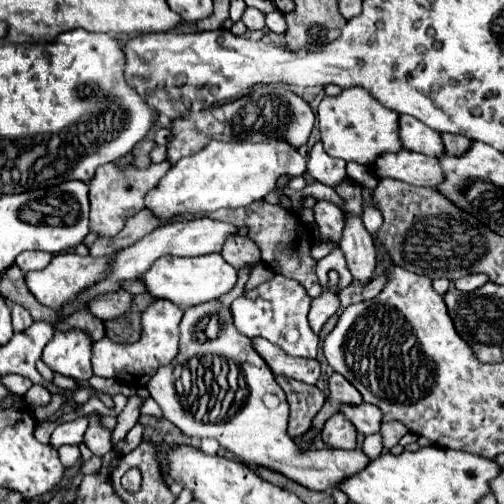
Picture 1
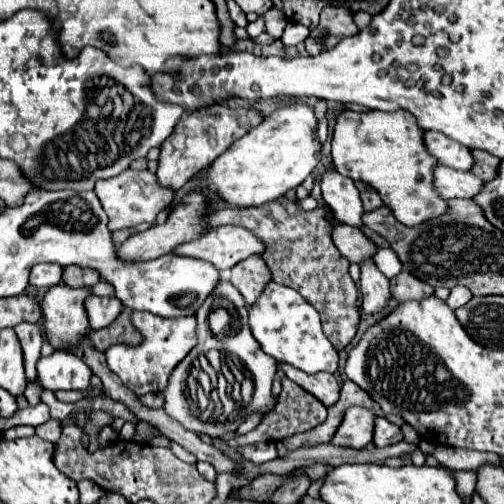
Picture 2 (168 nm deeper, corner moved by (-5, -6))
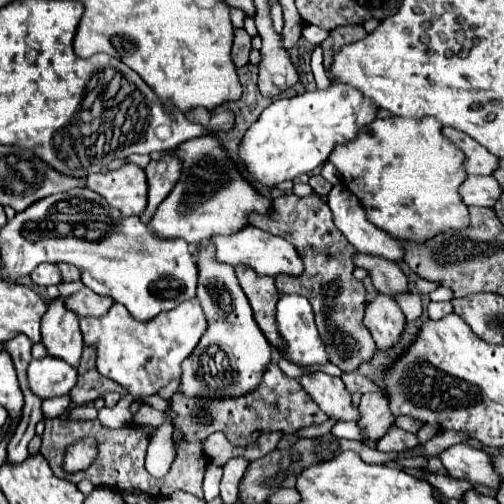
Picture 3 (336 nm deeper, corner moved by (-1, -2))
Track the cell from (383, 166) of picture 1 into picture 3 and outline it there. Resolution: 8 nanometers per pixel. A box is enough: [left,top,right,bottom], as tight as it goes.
[458,176,502,208]

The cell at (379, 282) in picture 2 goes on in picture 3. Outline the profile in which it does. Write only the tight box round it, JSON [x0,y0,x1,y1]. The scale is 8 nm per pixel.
[364,292,404,348]

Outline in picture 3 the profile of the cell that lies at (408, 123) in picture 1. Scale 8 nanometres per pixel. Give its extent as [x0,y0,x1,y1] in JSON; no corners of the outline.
[442,128,498,174]

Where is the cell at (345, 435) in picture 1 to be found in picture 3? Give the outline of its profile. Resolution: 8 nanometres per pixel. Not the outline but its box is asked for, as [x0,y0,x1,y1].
[356,394,394,442]

